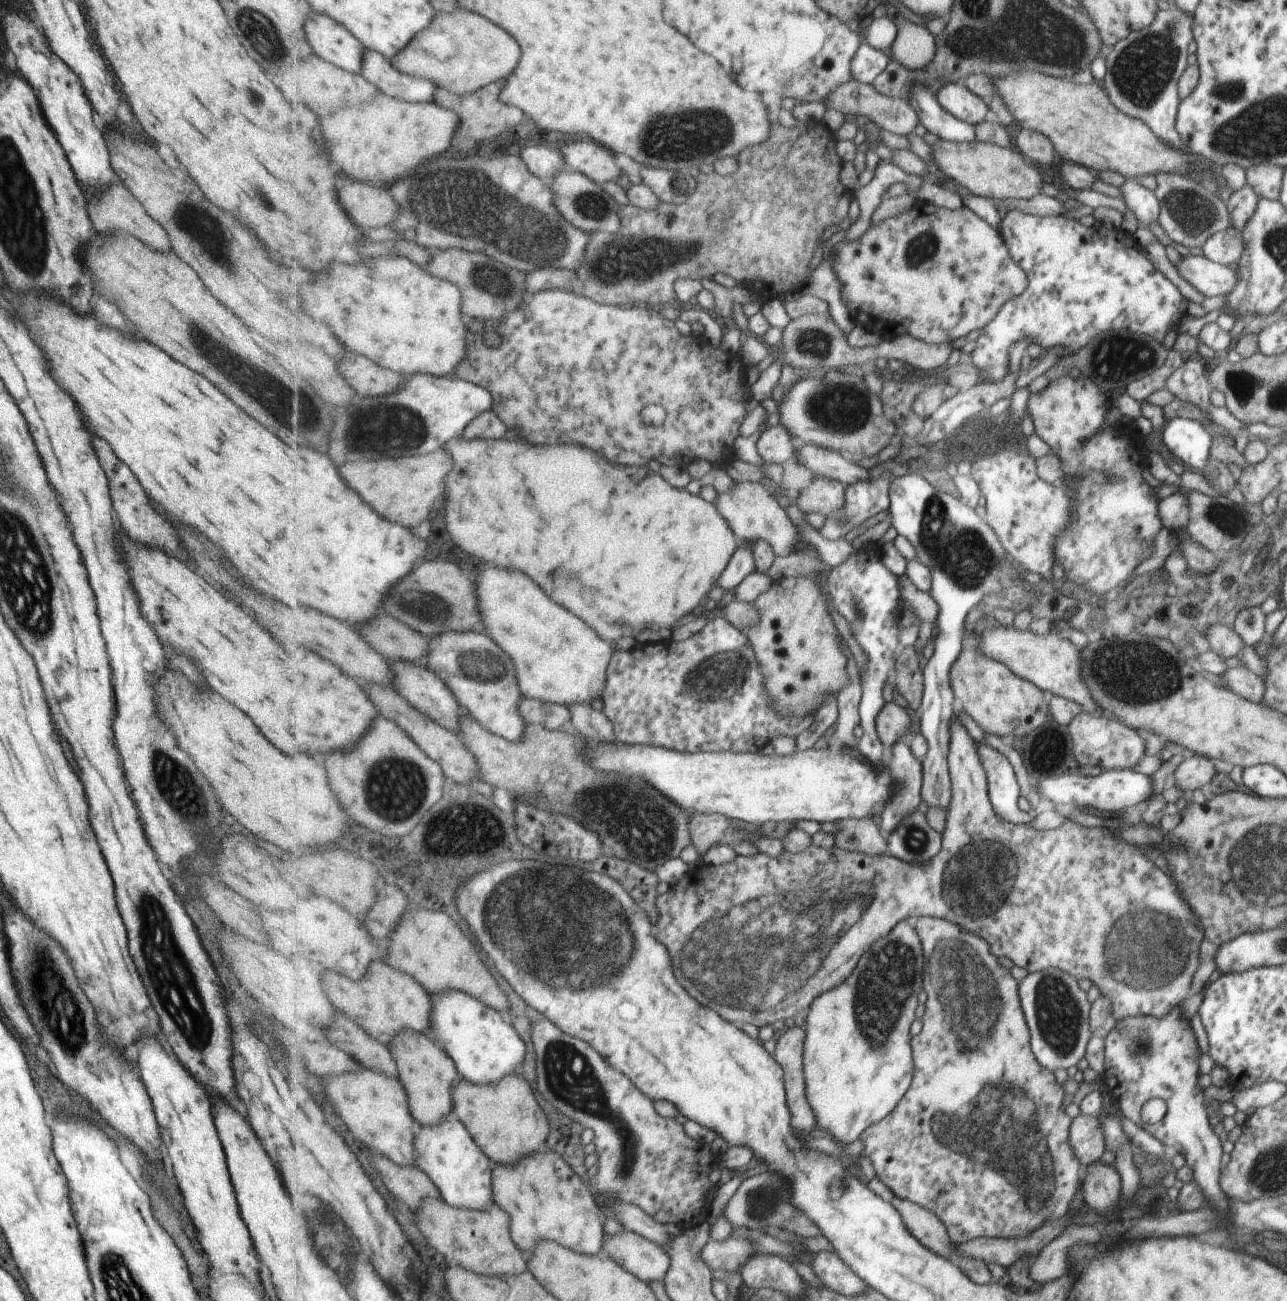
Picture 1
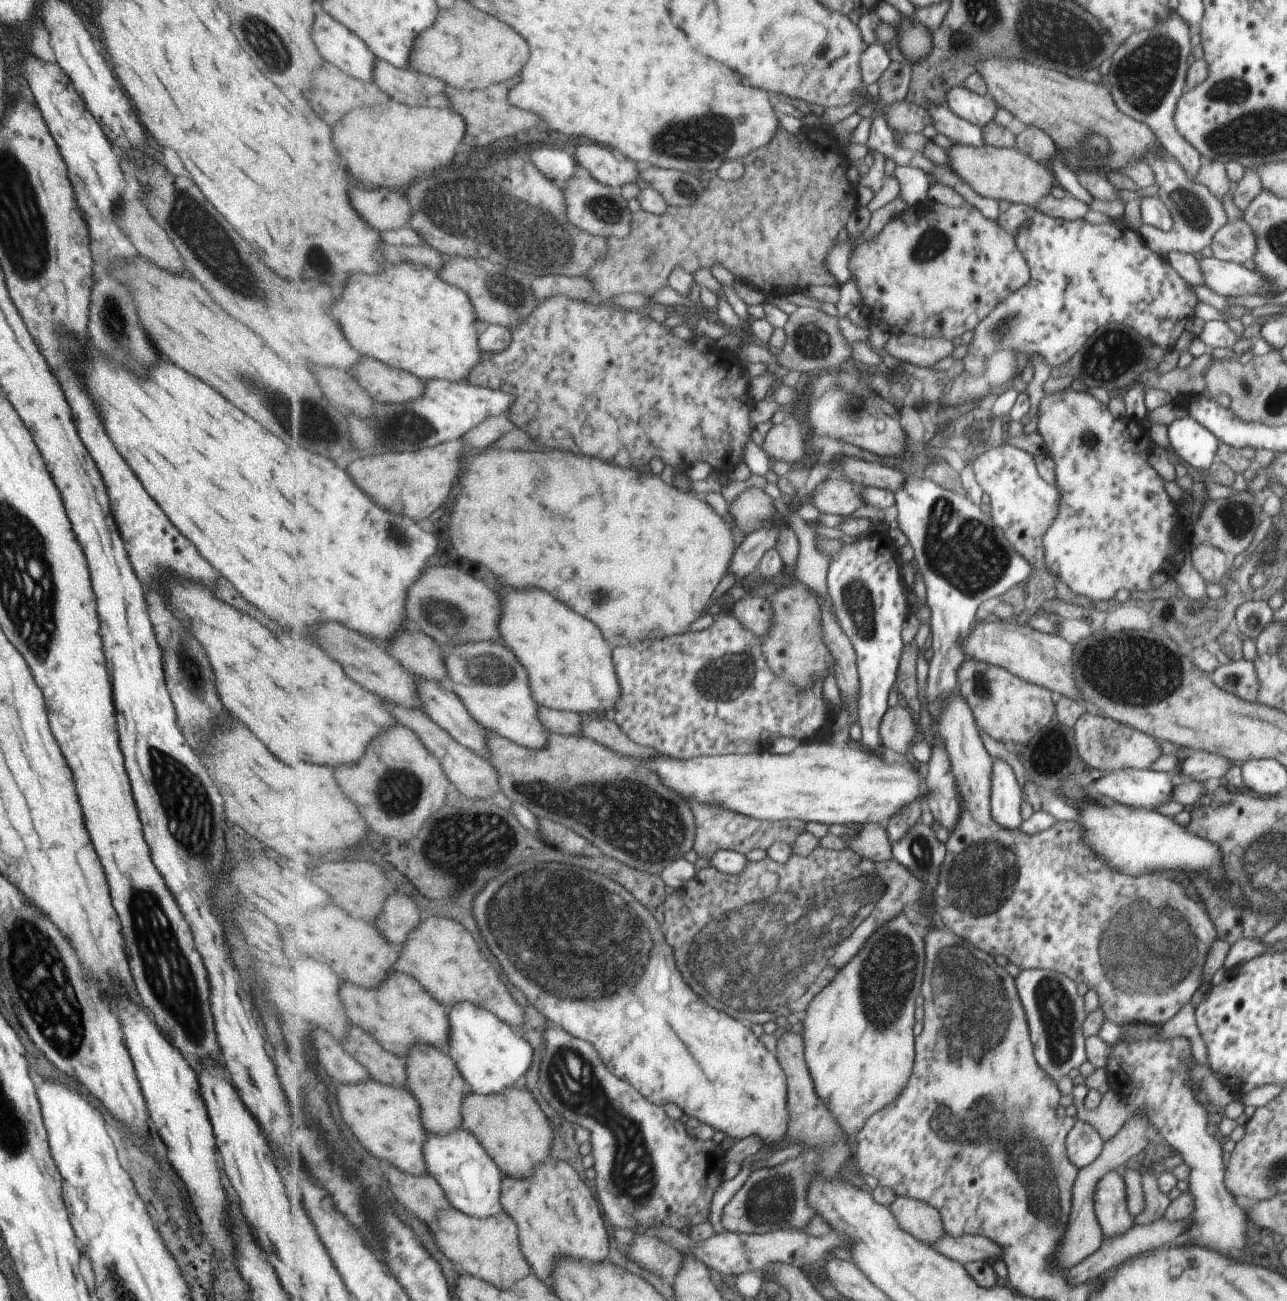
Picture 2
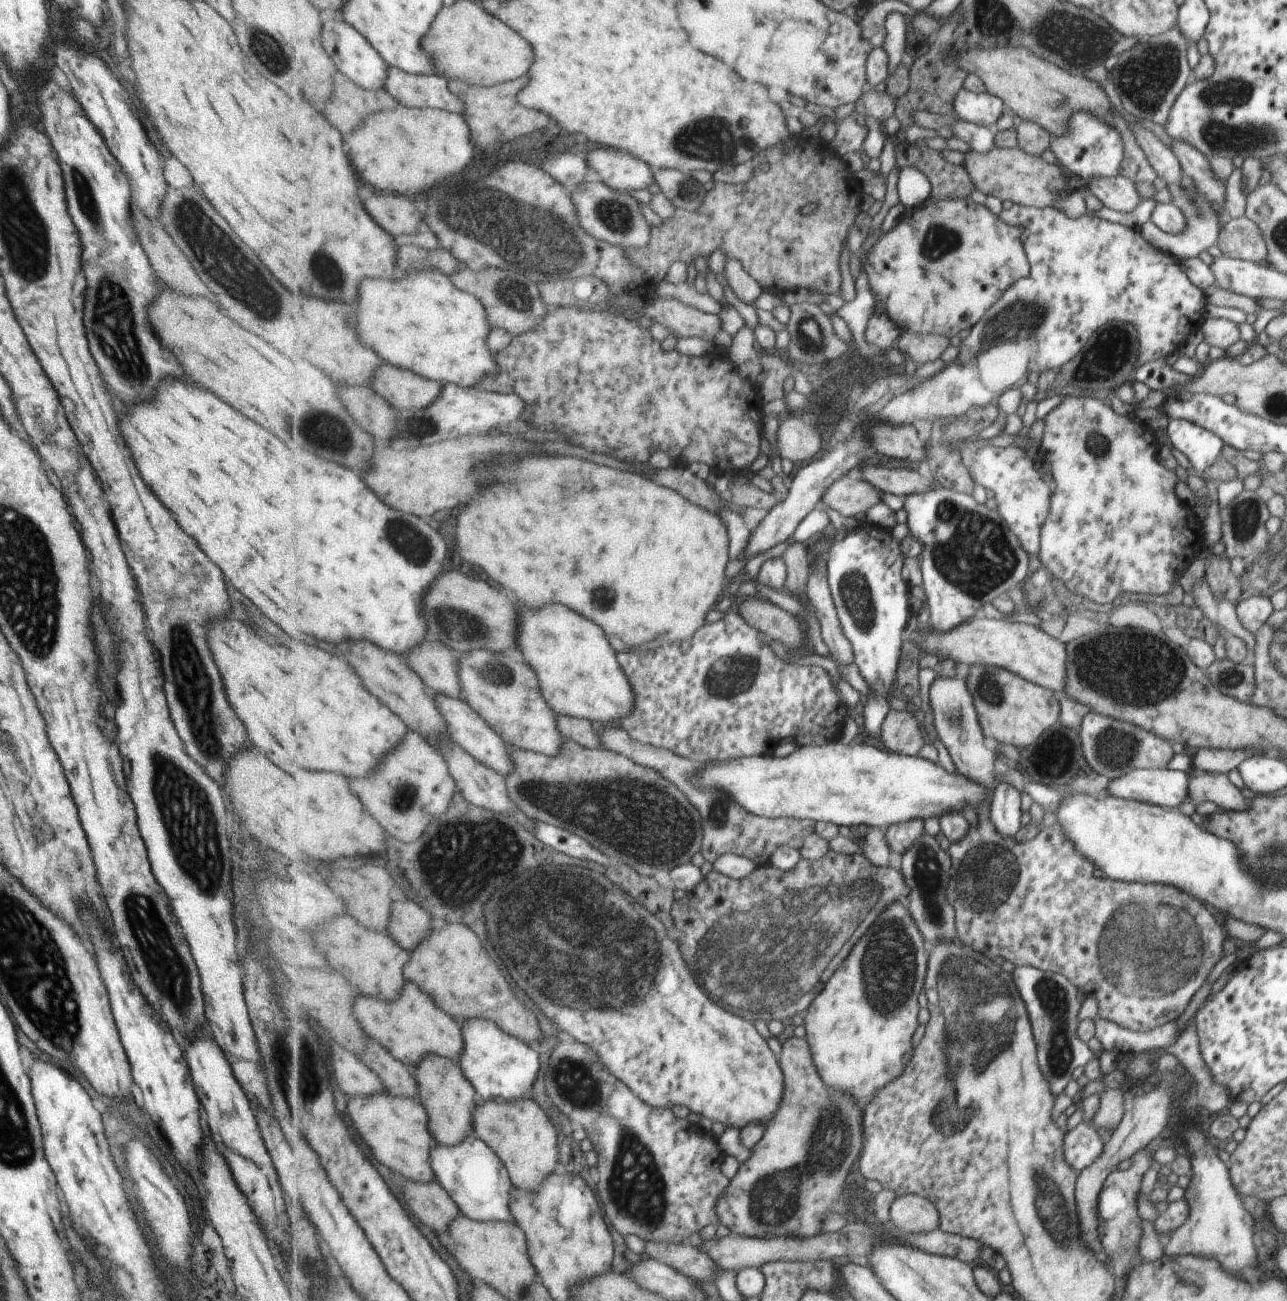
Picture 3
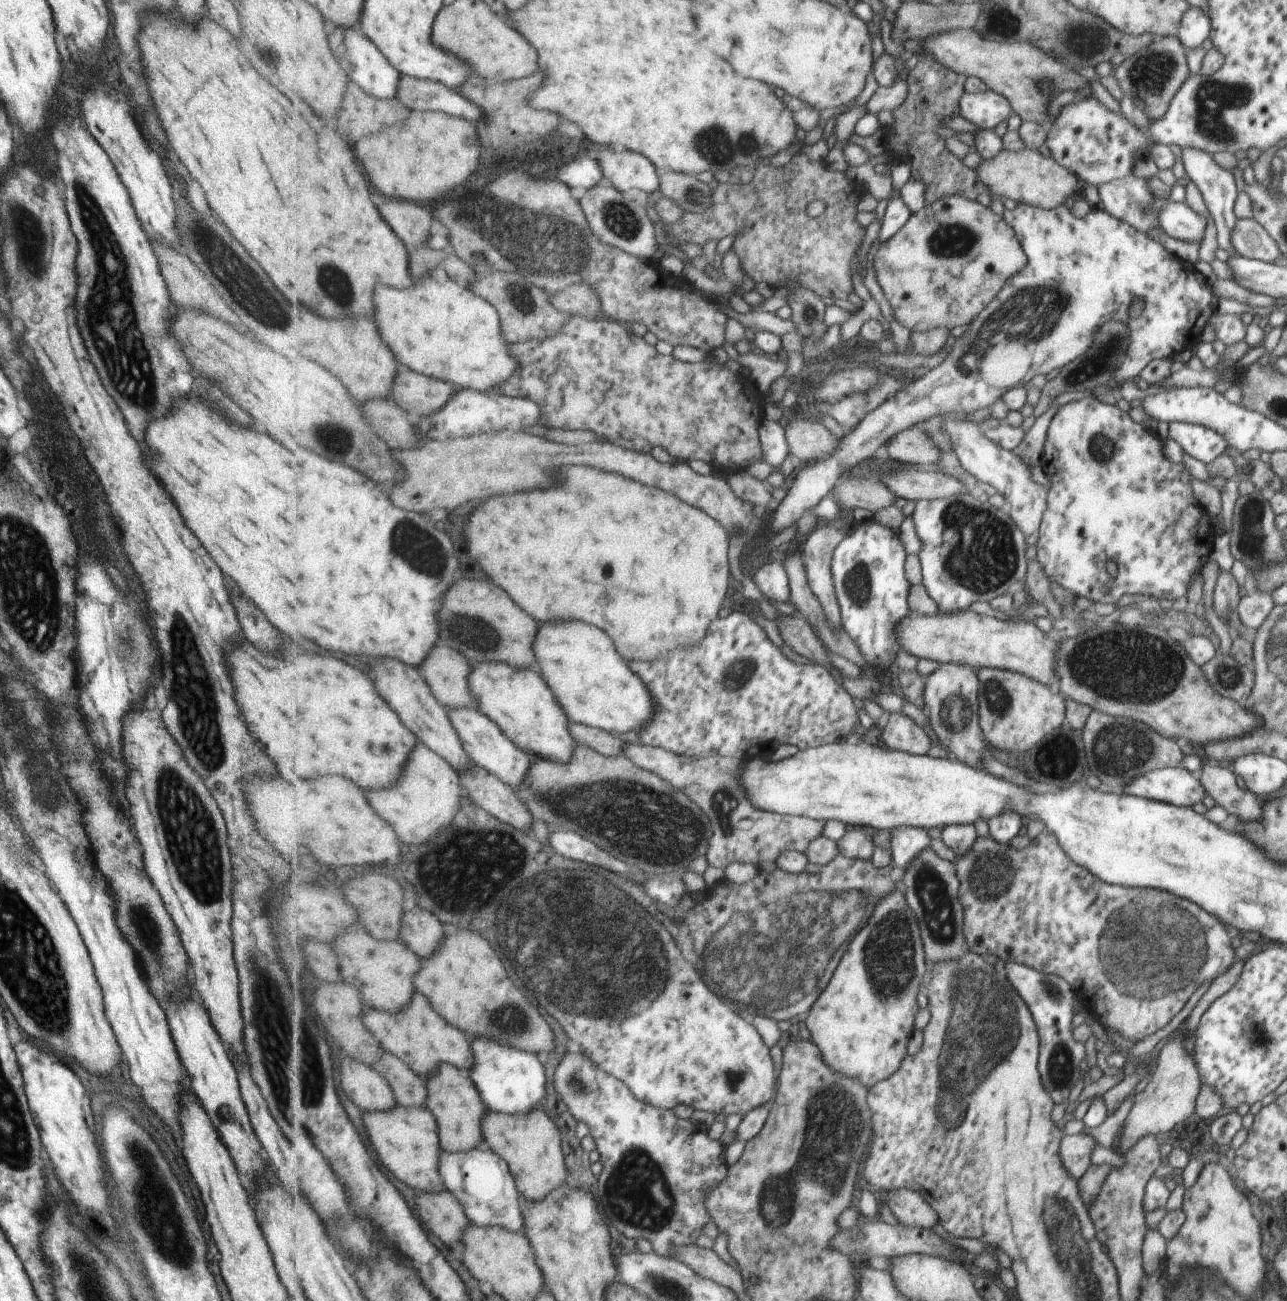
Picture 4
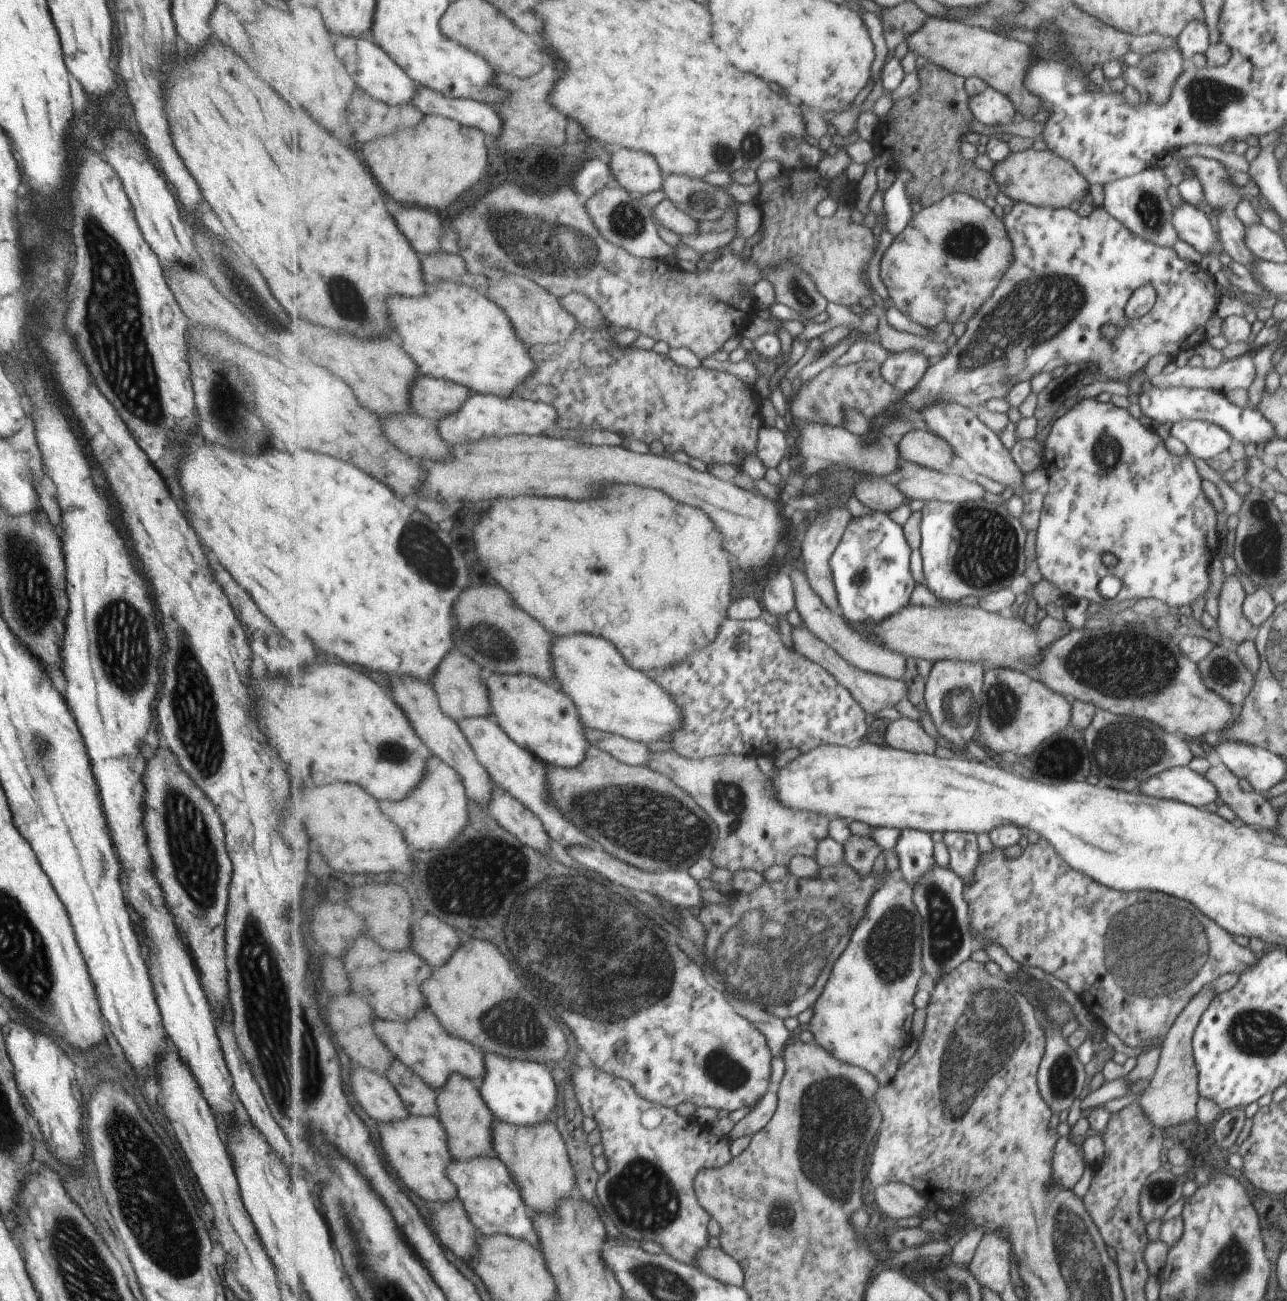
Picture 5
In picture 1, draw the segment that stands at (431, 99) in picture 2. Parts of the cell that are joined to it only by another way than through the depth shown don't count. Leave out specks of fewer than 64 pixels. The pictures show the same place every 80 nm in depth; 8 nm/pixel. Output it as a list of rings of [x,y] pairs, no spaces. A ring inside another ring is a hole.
[[[366,48],[363,61],[363,76],[375,84],[385,94],[391,94],[393,98],[401,98],[405,102],[429,102],[435,103],[437,82],[429,82],[427,78],[418,78],[411,74],[399,72],[387,58],[383,58],[379,52]]]

